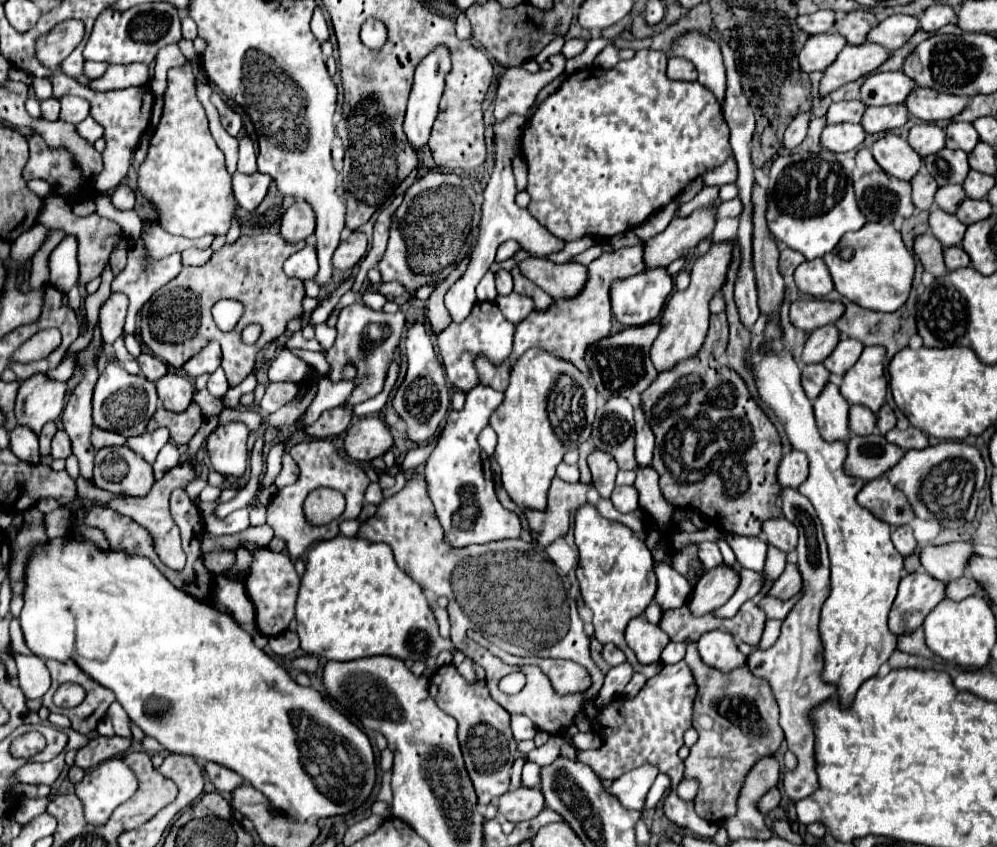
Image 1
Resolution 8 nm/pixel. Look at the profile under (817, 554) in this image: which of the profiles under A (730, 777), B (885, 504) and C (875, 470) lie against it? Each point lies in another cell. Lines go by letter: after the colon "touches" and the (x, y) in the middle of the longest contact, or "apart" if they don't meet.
A: touches (772, 695)
B: apart
C: apart

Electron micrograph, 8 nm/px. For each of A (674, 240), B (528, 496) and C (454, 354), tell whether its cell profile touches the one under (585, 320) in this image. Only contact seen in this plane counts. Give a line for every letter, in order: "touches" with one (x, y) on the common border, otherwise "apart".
A: touches (643, 257)
B: touches (549, 354)
C: touches (492, 360)

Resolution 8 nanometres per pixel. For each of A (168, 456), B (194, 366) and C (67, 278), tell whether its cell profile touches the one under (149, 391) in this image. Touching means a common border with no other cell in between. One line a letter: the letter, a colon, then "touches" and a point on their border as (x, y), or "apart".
A: apart
B: apart
C: apart

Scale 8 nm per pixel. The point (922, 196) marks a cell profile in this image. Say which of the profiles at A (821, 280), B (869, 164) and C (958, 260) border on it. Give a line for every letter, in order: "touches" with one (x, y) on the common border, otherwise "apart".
A: apart
B: touches (910, 195)
C: apart

